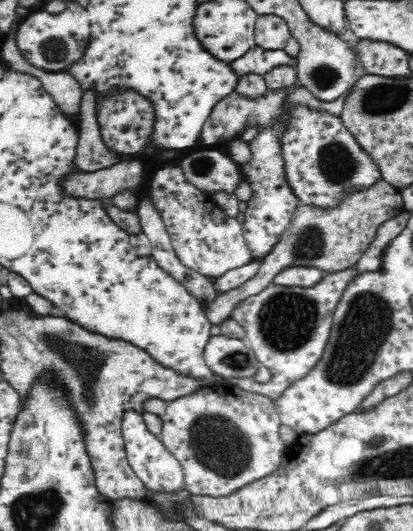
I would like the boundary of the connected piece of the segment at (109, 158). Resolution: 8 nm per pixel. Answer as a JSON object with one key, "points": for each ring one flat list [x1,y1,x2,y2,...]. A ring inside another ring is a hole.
{"points":[[85,90,82,94,76,127,80,130,75,165,82,171,93,172,122,160,109,152,99,136,94,113,95,90]]}

